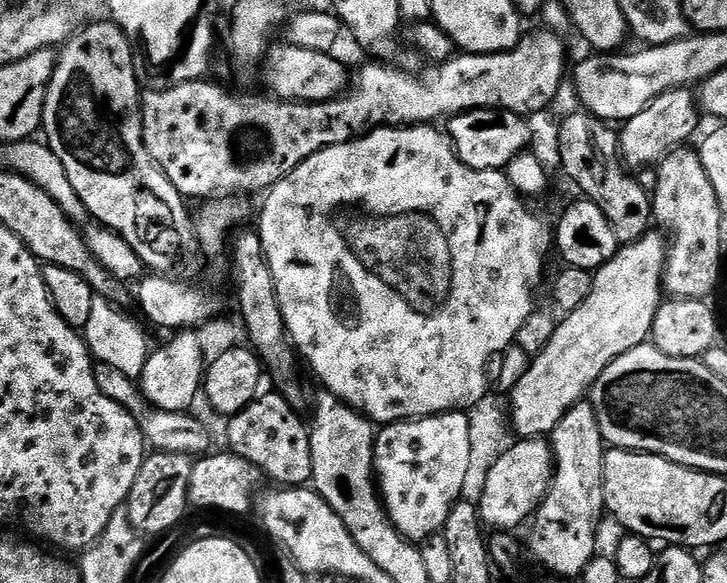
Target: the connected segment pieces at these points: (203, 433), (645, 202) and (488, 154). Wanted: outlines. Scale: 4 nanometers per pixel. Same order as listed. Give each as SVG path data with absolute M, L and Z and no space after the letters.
M103 365L98 372L100 388L108 397L114 398L130 415L136 419L138 426L142 430L145 441L155 451L158 452L177 452L183 456L200 458L209 451L212 444L212 436L204 429L204 424L200 420L195 420L188 412L171 412L148 403L140 391L137 381L132 380L126 374L114 367Z
M584 110L563 117L559 126L563 175L568 175L584 191L581 193L593 200L602 214L606 214L606 222L610 222L614 230L617 245L638 242L654 224L652 196L621 160L617 133L611 132L605 121Z
M473 108L447 121L446 135L456 149L458 158L474 170L507 169L515 156L525 151L531 142L530 126L525 117L506 112L503 108Z

